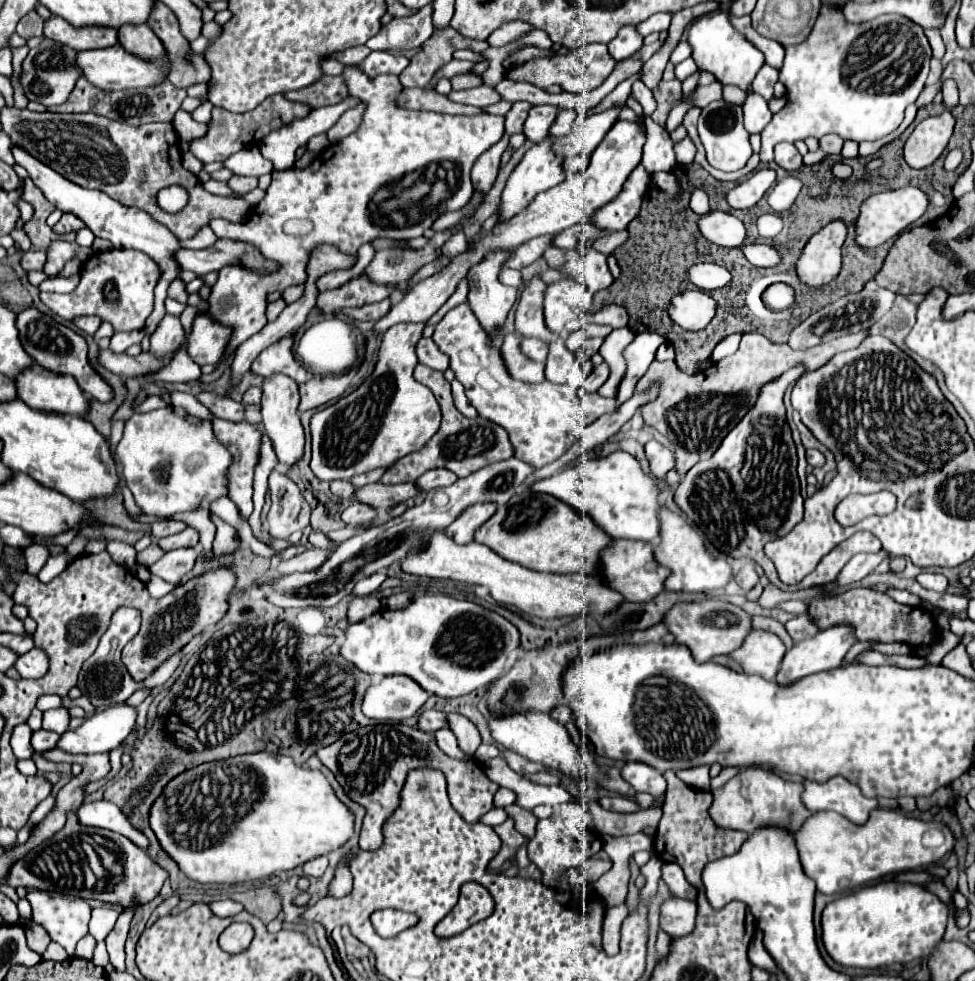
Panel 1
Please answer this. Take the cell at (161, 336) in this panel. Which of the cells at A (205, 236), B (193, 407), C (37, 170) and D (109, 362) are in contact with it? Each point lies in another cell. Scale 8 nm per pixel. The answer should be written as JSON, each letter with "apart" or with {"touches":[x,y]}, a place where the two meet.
{"A":"apart","B":"apart","C":{"touches":[158,323]},"D":{"touches":[158,357]}}

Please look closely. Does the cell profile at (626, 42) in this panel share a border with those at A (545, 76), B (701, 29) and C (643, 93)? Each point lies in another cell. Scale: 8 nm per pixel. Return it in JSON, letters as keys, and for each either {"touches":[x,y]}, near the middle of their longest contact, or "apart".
{"A":{"touches":[609,54]},"B":"apart","C":"apart"}

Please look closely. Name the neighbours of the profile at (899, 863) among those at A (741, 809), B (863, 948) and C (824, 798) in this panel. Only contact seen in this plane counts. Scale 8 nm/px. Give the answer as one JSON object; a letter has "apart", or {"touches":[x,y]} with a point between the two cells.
{"A":{"touches":[803,824]},"B":{"touches":[850,891]},"C":{"touches":[846,817]}}

